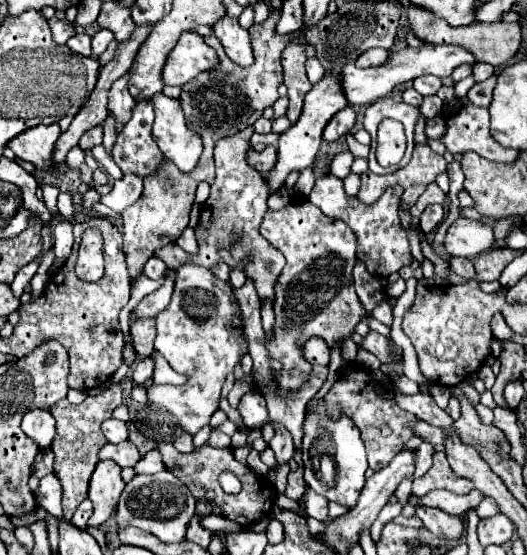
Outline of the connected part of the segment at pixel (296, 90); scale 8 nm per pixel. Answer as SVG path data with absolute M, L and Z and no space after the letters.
M292 39L288 43L288 47L282 53L282 67L284 67L284 85L288 87L288 113L286 117L296 123L300 113L302 113L302 105L304 105L304 97L306 93L312 89L312 83L308 81L306 75L306 53L304 53L304 43L300 39Z

